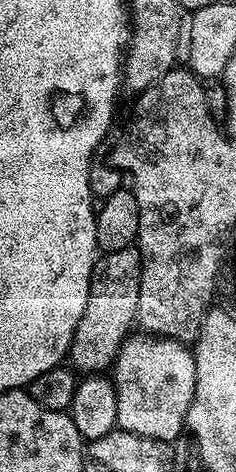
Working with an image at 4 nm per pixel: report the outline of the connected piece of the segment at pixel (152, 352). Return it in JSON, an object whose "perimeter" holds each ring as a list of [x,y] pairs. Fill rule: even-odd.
{"perimeter":[[[146,333],[132,334],[119,349],[114,371],[118,430],[166,443],[184,434],[195,392],[195,356],[184,344]]]}

